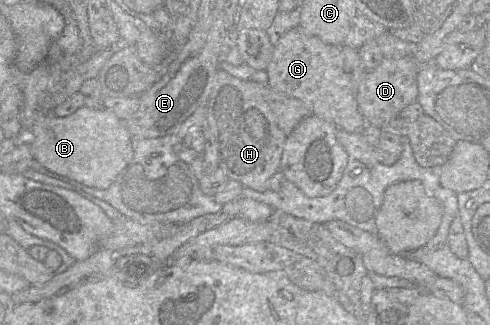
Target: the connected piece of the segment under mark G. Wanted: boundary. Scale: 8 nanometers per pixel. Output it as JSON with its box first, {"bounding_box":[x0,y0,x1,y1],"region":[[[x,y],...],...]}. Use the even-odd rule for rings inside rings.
{"bounding_box":[265,26,367,132],"region":[[[297,26],[286,32],[274,46],[265,71],[267,85],[272,90],[301,100],[311,115],[327,120],[337,129],[362,132],[367,124],[358,109],[355,86],[344,71],[342,46],[327,44]]]}

